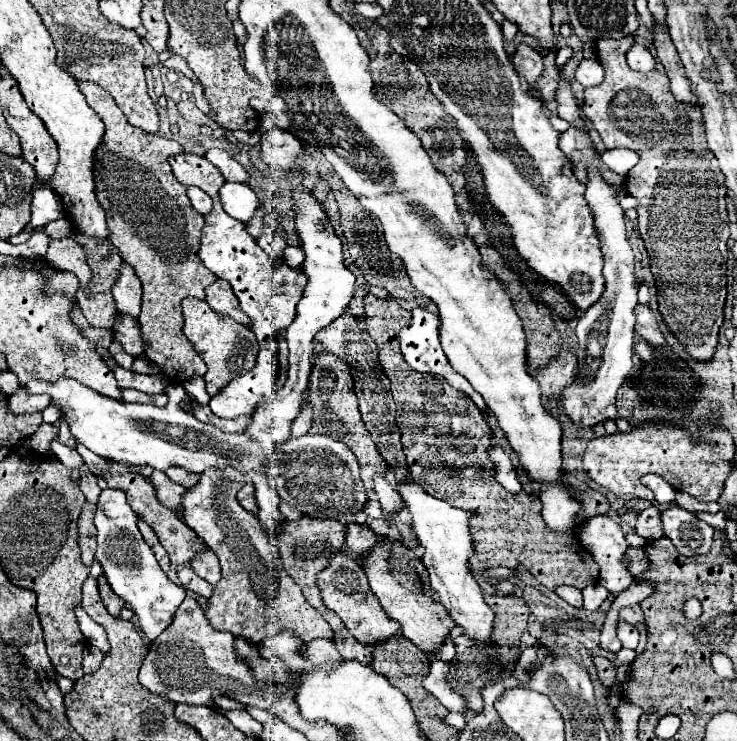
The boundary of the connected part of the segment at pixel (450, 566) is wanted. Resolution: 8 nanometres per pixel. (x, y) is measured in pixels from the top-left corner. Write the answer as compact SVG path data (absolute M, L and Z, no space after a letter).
M408 479L406 483L398 483L396 491L402 495L412 515L412 529L420 545L424 547L422 563L428 569L430 585L438 593L440 603L448 609L450 617L456 621L456 625L462 627L462 631L468 637L482 641L482 643L490 643L494 611L486 605L482 597L482 589L470 571L470 557L474 555L474 543L470 537L468 521L474 517L474 513L464 511L464 509L454 509L446 501L432 497L420 485L416 485L414 479Z

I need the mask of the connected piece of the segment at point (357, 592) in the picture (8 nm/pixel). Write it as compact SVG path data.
M348 551L338 553L330 561L328 569L324 569L318 575L318 587L322 593L324 605L328 609L332 609L344 621L350 635L356 637L362 645L374 647L374 643L386 641L386 639L394 637L396 633L400 633L400 623L396 623L394 619L388 619L388 615L384 615L384 609L380 607L376 595L368 587L368 579L364 575L364 569L360 567L360 559L350 555Z

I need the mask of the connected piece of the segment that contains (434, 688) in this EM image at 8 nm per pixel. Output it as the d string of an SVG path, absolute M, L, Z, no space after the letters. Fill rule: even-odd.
M430 655L430 661L432 661L432 667L430 667L430 673L424 679L424 689L428 693L432 693L448 711L466 713L468 705L466 705L464 697L446 679L446 675L448 675L446 663L440 661L440 659L436 659L434 655Z

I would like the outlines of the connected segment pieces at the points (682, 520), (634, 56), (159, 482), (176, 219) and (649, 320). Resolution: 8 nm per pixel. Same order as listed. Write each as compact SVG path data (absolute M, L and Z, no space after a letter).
M674 503L662 511L660 519L664 535L674 543L680 554L694 557L710 551L714 529L708 523L696 519L690 511Z
M636 43L636 45L626 53L626 59L628 59L628 65L630 65L632 69L636 69L636 71L646 73L646 71L656 69L656 59L654 59L652 53L650 53L644 45L640 45L640 43Z
M152 471L150 481L152 481L152 485L156 487L156 493L158 493L160 503L162 503L164 507L168 507L168 509L180 513L180 497L182 497L182 493L184 493L186 489L180 487L178 483L170 481L164 471Z
M78 81L78 87L106 125L104 141L96 149L96 195L108 217L112 245L118 247L120 257L136 269L142 281L144 297L138 321L144 339L144 357L162 367L172 383L180 385L192 377L202 377L206 363L182 333L182 299L204 299L206 285L212 285L218 277L198 257L204 215L192 209L186 187L178 183L168 163L172 155L184 153L184 147L178 141L130 125L112 95L102 87L90 81Z
M646 305L636 307L636 335L646 339L654 347L666 347L666 337L662 335L652 309Z

